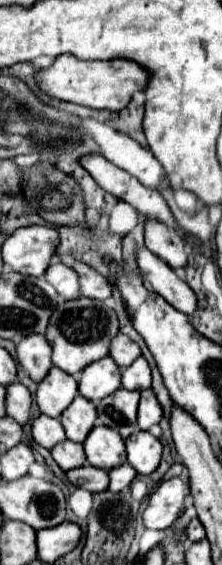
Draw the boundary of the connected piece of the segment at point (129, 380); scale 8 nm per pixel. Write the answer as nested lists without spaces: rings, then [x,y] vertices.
[[[138,357],[130,367],[122,371],[122,387],[130,391],[142,391],[152,385],[150,367],[144,357]]]

